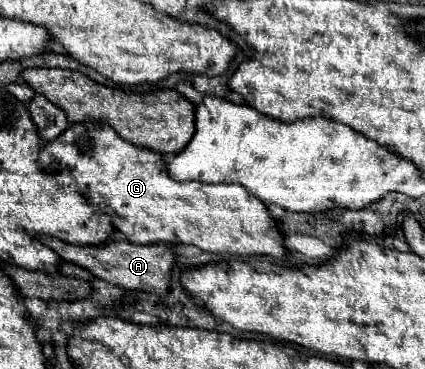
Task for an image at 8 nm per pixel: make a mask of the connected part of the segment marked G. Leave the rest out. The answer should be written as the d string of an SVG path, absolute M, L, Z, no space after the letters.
M70 124L54 142L42 144L36 164L42 172L48 172L48 166L50 172L70 168L82 196L98 212L108 214L114 230L134 244L194 244L216 254L286 256L276 220L246 188L238 184L180 184L168 176L158 152L120 140L108 124Z

